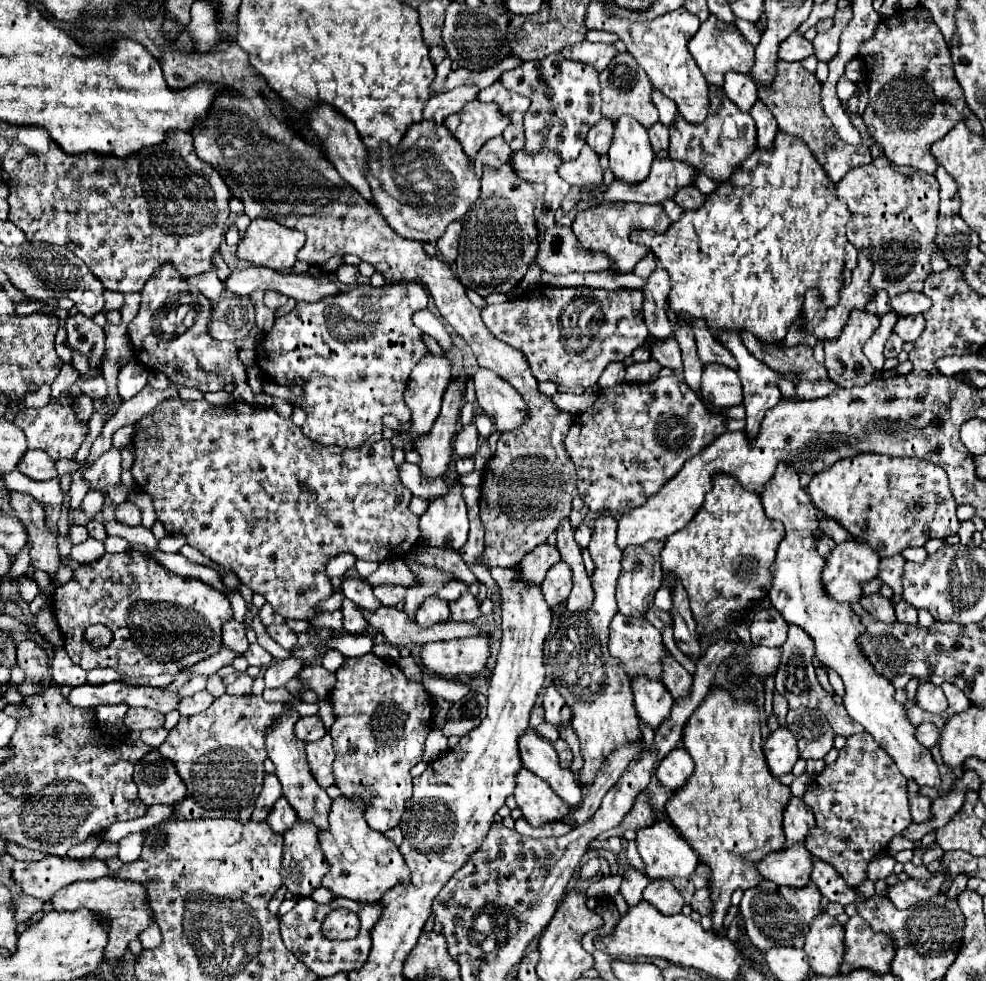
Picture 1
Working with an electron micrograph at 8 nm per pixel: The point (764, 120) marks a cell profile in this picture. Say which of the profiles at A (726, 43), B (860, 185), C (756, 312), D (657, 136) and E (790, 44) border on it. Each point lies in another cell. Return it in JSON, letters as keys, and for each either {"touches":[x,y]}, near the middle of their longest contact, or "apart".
{"A":"apart","B":"apart","C":{"touches":[772,142]},"D":"apart","E":"apart"}

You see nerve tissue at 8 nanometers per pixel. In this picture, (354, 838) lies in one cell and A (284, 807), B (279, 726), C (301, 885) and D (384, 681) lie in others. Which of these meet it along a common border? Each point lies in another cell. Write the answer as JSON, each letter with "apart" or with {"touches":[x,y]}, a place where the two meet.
{"A":"apart","B":{"touches":[328,817]},"C":{"touches":[323,857]},"D":{"touches":[364,812]}}

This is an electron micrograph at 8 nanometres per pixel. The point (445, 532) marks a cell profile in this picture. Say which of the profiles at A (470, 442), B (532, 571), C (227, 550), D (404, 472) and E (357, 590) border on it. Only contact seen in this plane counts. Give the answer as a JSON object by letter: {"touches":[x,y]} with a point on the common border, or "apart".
{"A":"apart","B":"apart","C":{"touches":[420,529]},"D":{"touches":[440,495]},"E":"apart"}

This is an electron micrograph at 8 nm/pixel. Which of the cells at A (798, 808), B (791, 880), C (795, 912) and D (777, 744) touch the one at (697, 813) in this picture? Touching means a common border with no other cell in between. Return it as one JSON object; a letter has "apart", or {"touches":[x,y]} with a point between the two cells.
{"A":{"touches":[782,821]},"B":{"touches":[762,858]},"C":{"touches":[754,886]},"D":{"touches":[767,762]}}

